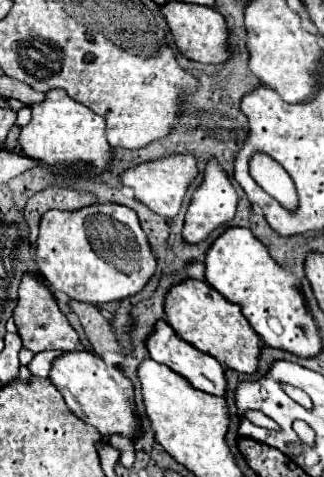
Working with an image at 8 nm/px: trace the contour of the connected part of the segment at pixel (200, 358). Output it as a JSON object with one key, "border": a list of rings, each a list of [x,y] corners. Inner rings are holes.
{"border":[[[157,321],[153,325],[153,331],[145,339],[145,349],[149,351],[149,357],[153,361],[171,367],[173,371],[177,371],[179,375],[183,375],[187,381],[191,381],[193,387],[197,387],[201,391],[207,391],[207,393],[213,393],[213,395],[223,395],[225,393],[223,367],[211,355],[197,351],[191,343],[183,341],[181,337],[177,337],[175,331],[165,321]]]}

